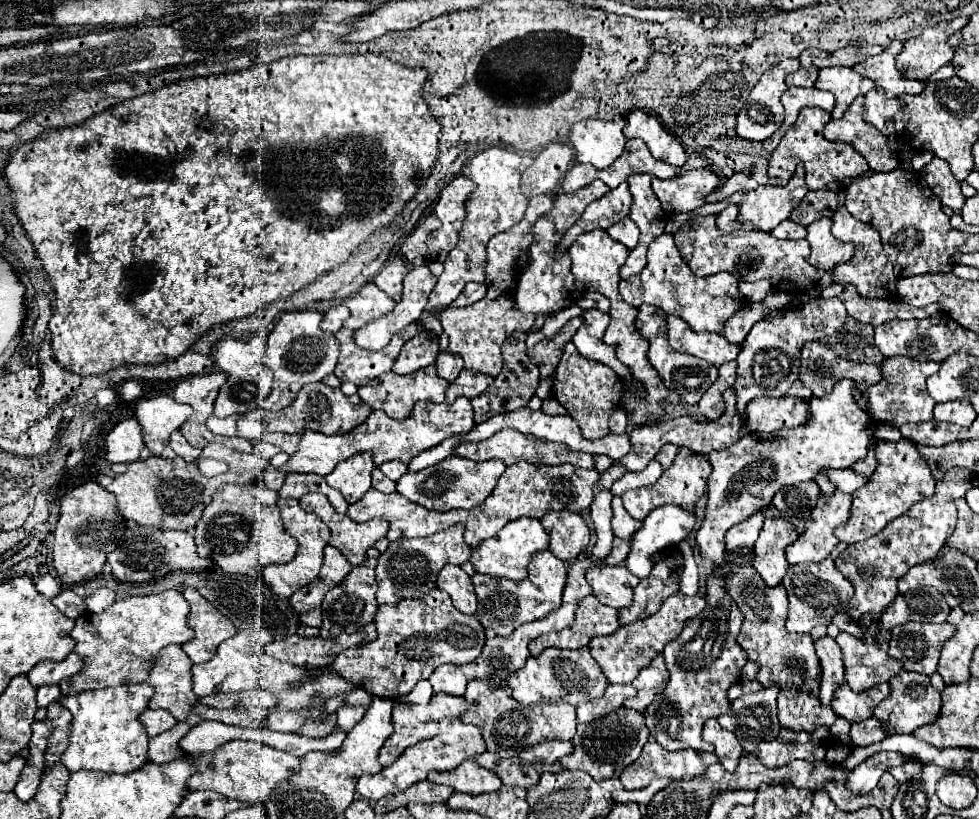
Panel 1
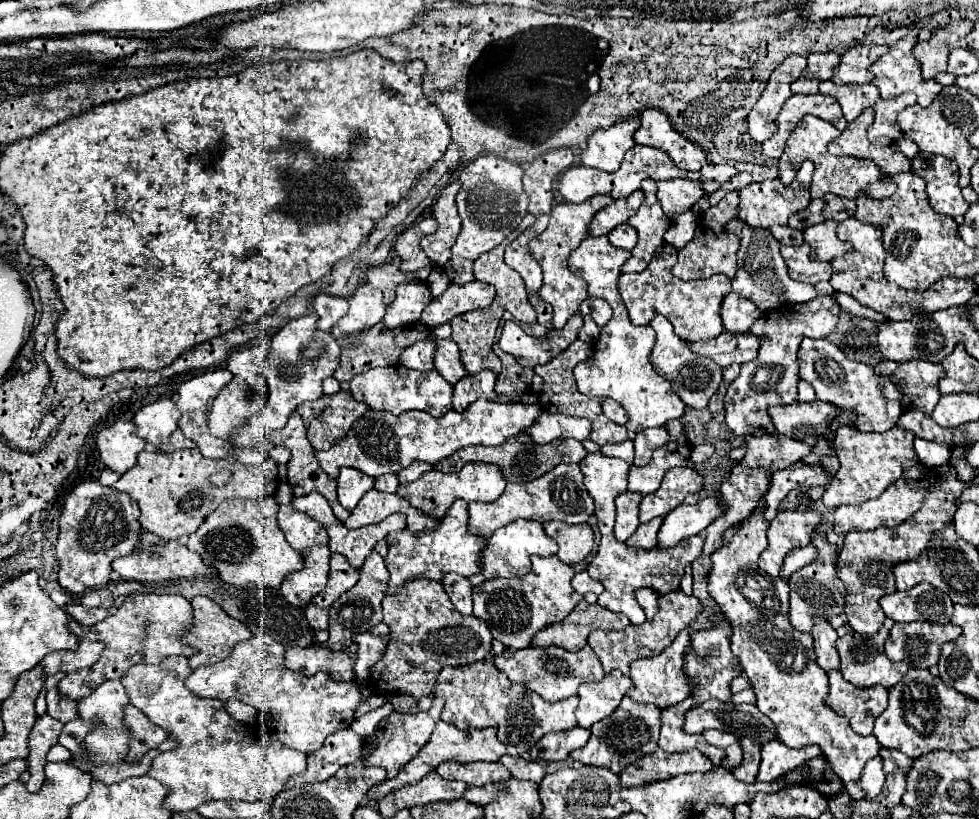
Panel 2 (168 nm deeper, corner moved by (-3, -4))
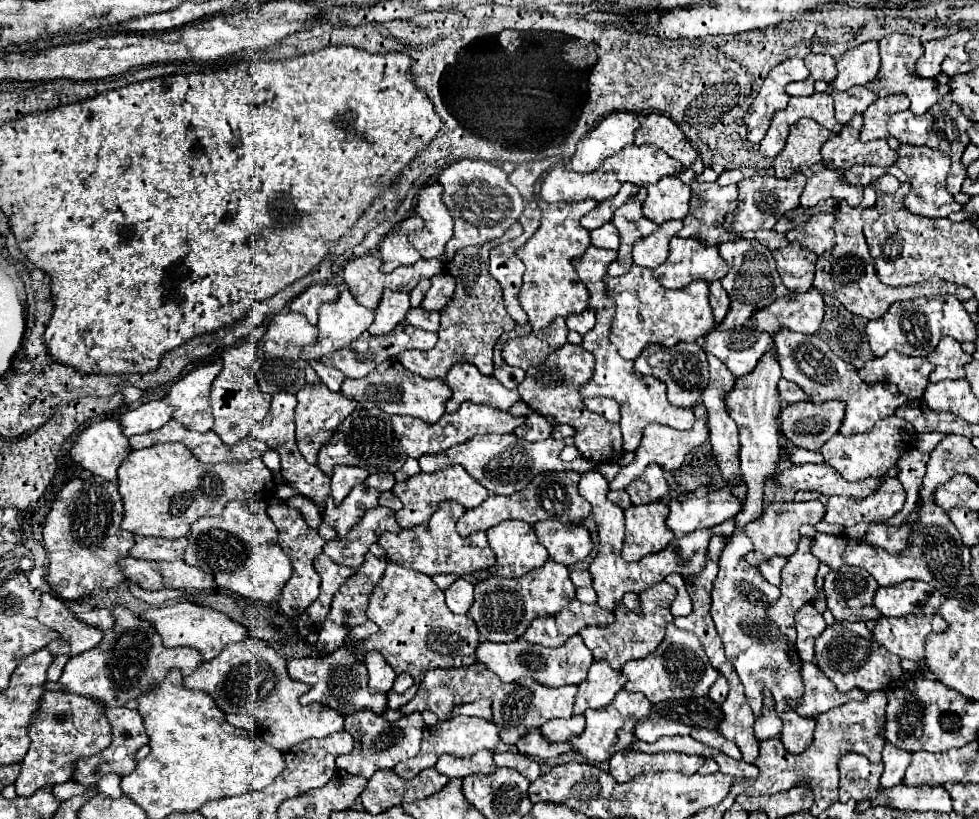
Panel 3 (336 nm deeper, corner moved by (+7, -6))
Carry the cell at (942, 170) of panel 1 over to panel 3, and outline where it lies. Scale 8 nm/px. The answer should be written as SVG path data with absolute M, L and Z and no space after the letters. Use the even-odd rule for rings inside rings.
M900 146L896 148L896 162L904 174L910 178L910 192L904 196L904 206L918 216L924 218L946 218L952 212L960 212L962 206L954 200L954 196L946 190L946 174L950 170L950 158L938 150L930 150L926 146Z

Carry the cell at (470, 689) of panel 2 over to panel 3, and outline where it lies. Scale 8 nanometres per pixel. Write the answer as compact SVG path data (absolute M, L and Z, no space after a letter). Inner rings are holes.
M476 662L472 666L454 668L454 670L430 670L426 672L422 684L418 686L416 696L400 708L404 714L412 712L434 712L440 720L446 720L454 708L454 704L468 704L478 698L490 698L492 700L492 712L494 712L494 724L500 728L500 740L508 746L516 744L518 738L522 738L530 728L540 728L544 722L554 718L570 718L572 706L574 706L576 686L562 686L562 688L548 688L540 682L534 682L532 678L518 678L510 684L504 684L494 672L486 670L482 662Z

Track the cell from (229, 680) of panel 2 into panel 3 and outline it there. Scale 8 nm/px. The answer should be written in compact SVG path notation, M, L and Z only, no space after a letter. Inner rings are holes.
M248 638L244 642L226 646L226 650L222 650L212 662L204 662L198 670L186 676L184 686L210 694L226 714L232 712L254 716L262 732L262 740L276 750L288 750L304 740L326 738L344 730L344 716L340 712L330 710L324 704L298 704L298 696L308 692L310 686L292 680L286 670L286 660L272 650L270 644L258 638Z

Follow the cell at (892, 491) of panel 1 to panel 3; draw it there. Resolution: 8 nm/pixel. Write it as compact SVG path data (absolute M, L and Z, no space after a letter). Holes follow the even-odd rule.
M886 478L880 488L866 498L830 496L826 502L824 520L840 528L850 528L858 522L878 522L900 512L904 500L906 494L898 478Z

